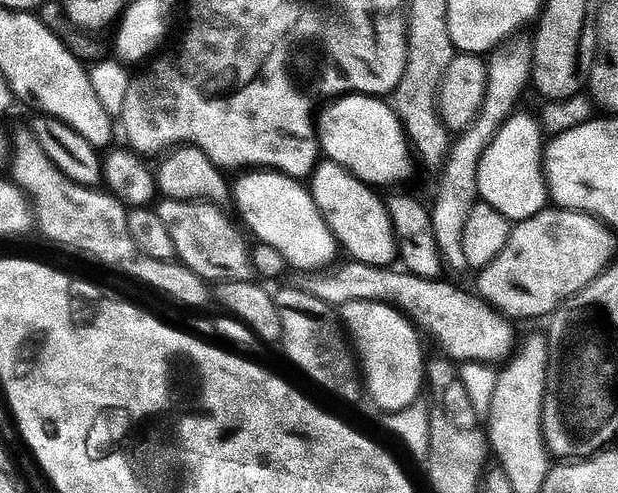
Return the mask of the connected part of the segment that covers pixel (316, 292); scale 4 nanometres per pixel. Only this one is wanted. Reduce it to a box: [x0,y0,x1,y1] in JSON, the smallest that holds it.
[296,262,515,366]

